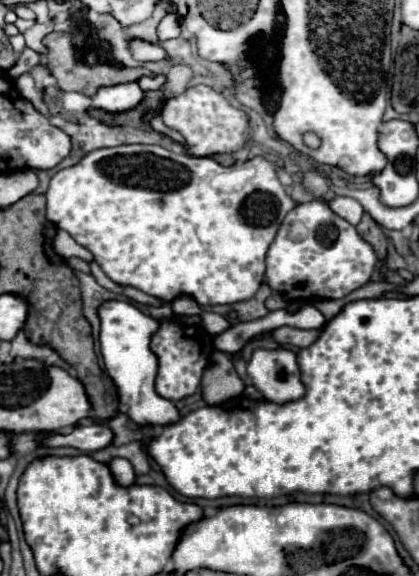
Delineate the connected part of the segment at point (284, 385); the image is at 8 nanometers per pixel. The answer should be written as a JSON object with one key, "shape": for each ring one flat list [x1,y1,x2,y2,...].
{"shape":[[256,350,248,362,252,384,268,402,294,402,306,392,300,380,298,358,292,350]]}

